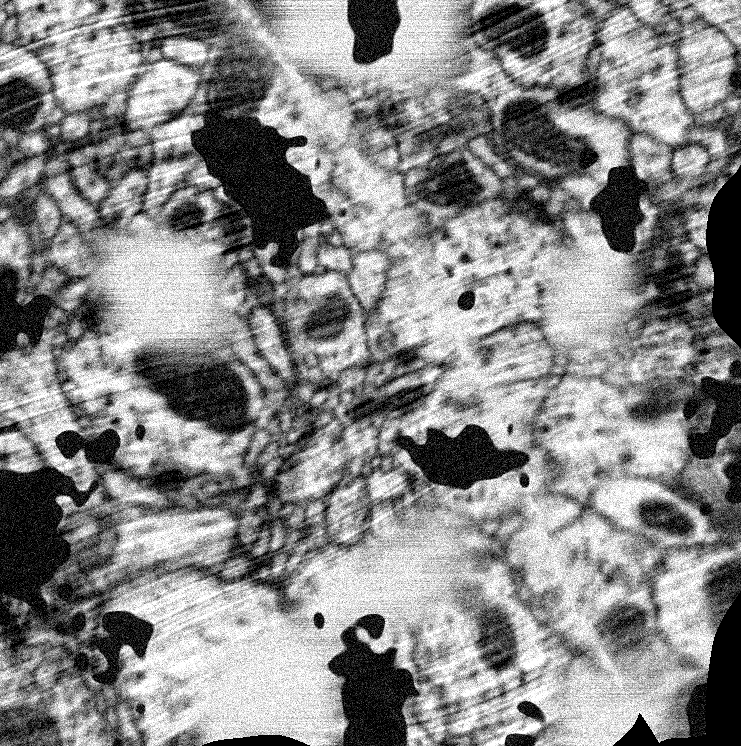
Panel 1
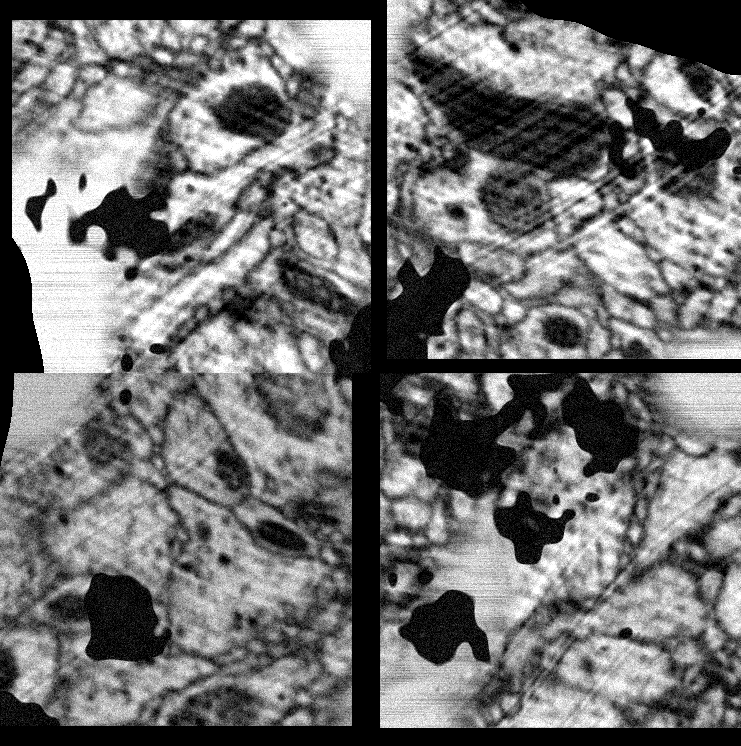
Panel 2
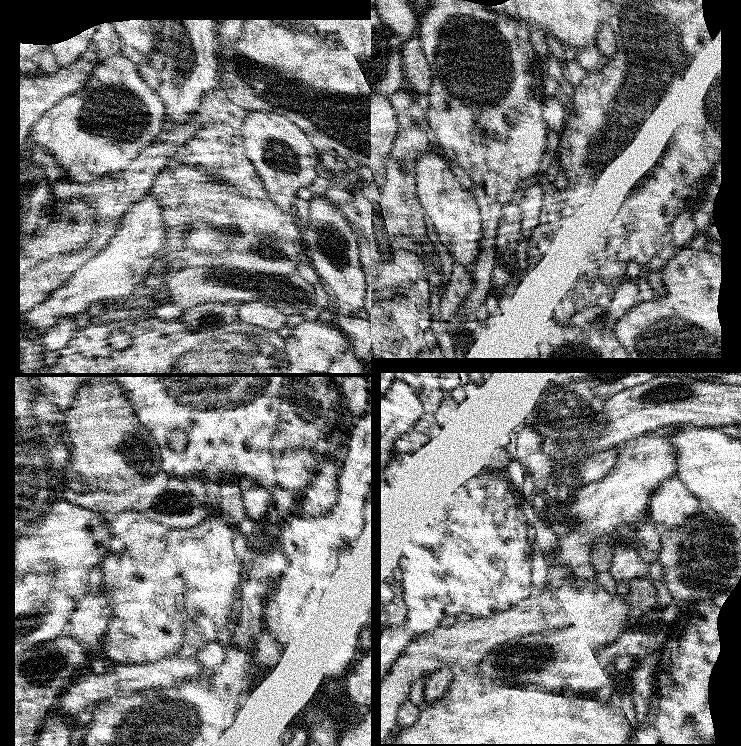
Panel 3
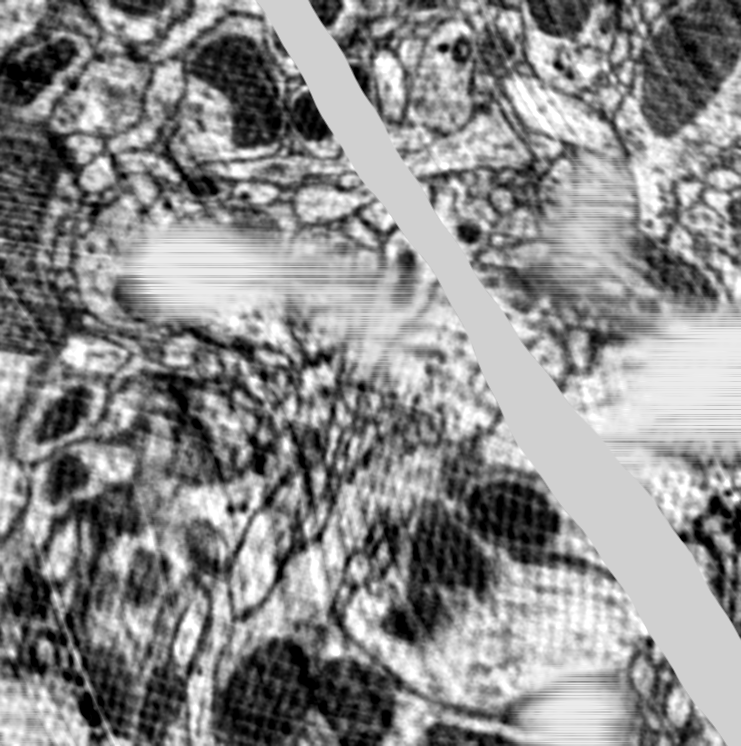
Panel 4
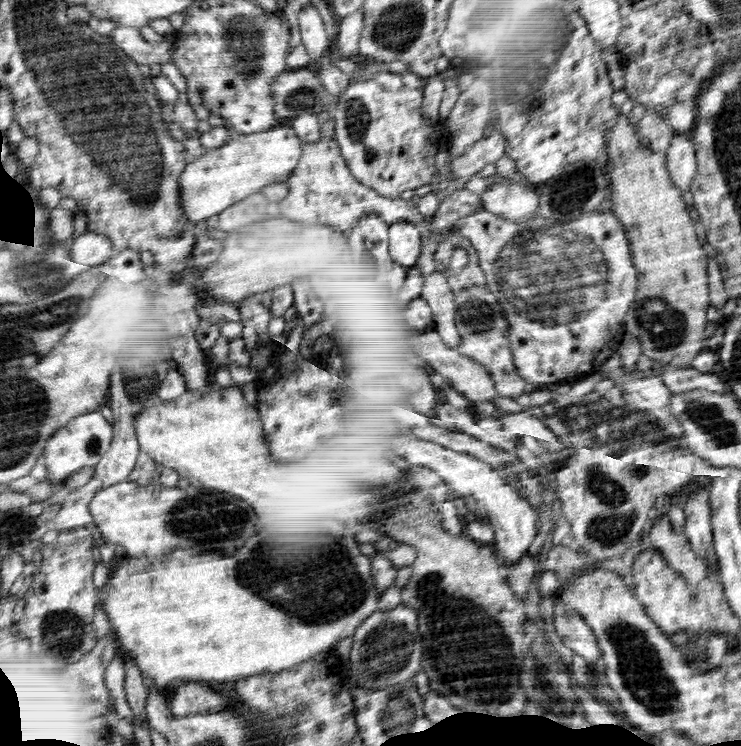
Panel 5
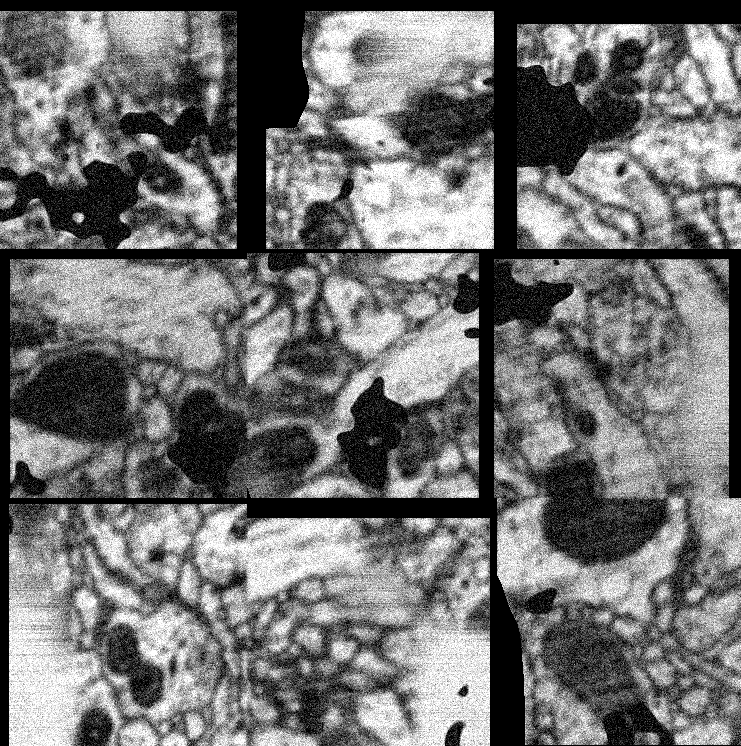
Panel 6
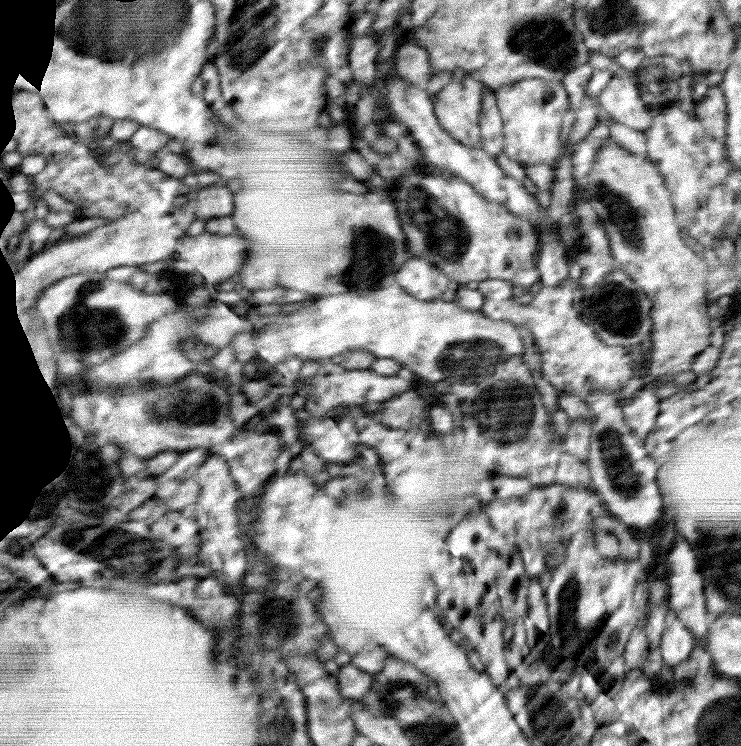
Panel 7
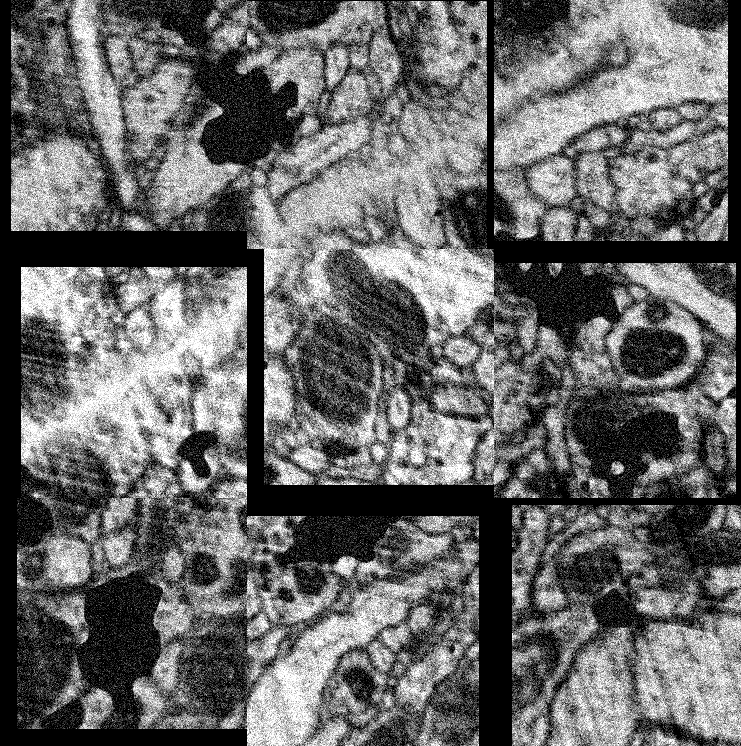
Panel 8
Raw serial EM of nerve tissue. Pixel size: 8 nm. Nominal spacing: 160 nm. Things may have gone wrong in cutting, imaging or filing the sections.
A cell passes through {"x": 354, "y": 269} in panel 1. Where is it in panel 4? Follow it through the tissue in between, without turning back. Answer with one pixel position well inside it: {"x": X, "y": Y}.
{"x": 489, "y": 142}

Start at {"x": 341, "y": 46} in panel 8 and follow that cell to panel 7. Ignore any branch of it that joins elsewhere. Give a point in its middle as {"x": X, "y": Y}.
{"x": 490, "y": 123}

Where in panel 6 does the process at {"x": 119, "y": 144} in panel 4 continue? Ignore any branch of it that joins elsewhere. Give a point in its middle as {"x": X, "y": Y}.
{"x": 568, "y": 305}

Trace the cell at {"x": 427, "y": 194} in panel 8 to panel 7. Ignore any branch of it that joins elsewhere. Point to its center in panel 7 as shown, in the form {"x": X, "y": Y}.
{"x": 422, "y": 280}

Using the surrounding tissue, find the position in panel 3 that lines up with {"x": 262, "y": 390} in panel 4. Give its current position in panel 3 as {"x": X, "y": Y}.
{"x": 244, "y": 532}

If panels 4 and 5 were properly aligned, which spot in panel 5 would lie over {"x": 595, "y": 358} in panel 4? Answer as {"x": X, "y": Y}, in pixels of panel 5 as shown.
{"x": 222, "y": 415}

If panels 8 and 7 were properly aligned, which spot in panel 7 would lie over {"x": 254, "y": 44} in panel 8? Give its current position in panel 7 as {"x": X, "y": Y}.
{"x": 570, "y": 70}

